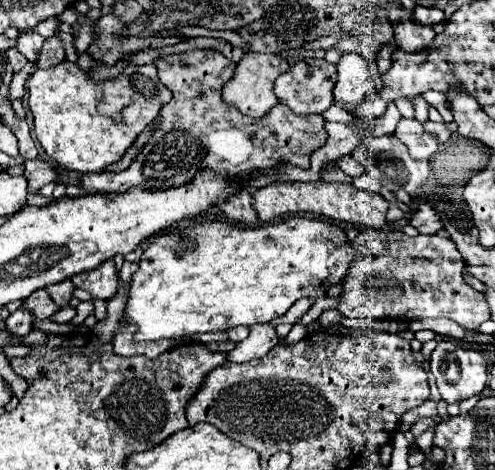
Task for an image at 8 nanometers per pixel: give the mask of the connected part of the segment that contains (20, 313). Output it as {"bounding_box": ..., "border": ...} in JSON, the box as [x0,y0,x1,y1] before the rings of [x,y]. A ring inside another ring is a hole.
{"bounding_box":[7,309,33,337],"border":[[[17,309],[13,315],[7,317],[7,331],[11,335],[21,335],[25,337],[31,329],[33,329],[33,315],[29,311],[23,311],[23,309]]]}

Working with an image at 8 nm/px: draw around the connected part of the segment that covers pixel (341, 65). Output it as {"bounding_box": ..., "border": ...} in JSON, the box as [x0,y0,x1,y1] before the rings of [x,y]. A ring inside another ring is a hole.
{"bounding_box":[333,51,375,105],"border":[[[357,51],[345,53],[337,63],[337,69],[339,79],[333,89],[335,99],[357,105],[365,99],[367,93],[375,91],[375,83],[369,73],[369,61],[361,53]]]}

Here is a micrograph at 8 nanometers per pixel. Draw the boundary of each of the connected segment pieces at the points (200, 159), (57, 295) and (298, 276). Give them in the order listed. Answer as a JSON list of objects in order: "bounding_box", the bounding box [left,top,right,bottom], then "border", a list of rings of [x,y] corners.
[{"bounding_box":[81,49,327,193],"border":[[[195,49],[195,51],[181,53],[181,55],[159,59],[155,63],[155,67],[159,71],[159,79],[163,81],[163,85],[167,85],[167,89],[171,89],[171,93],[173,93],[173,99],[167,105],[163,105],[163,109],[161,109],[161,125],[157,129],[157,137],[153,137],[143,147],[139,157],[135,157],[133,163],[125,171],[119,171],[119,173],[117,171],[103,171],[103,173],[81,175],[81,187],[87,193],[97,193],[97,191],[123,193],[131,187],[169,189],[169,187],[177,187],[177,185],[191,181],[191,177],[197,171],[207,169],[207,167],[217,171],[223,177],[237,177],[247,171],[259,171],[259,169],[265,169],[265,167],[281,163],[281,161],[291,163],[301,169],[309,169],[309,155],[315,149],[319,149],[321,145],[325,145],[325,141],[327,141],[325,119],[321,115],[299,117],[299,115],[291,113],[291,109],[287,109],[285,105],[279,103],[269,111],[269,115],[265,115],[261,119],[251,119],[251,117],[239,113],[235,107],[225,105],[221,101],[221,89],[233,77],[235,63],[229,61],[221,53],[211,53],[207,49]]]},{"bounding_box":[45,279,73,307],"border":[[[69,279],[55,283],[55,285],[47,285],[45,287],[51,293],[51,301],[55,301],[55,305],[59,307],[67,307],[69,299],[71,299],[71,291],[73,291],[73,283]]]},{"bounding_box":[121,215,355,343],"border":[[[295,215],[259,227],[239,227],[225,221],[191,221],[159,235],[145,249],[139,261],[139,271],[133,273],[127,289],[123,309],[125,319],[121,319],[121,327],[135,325],[137,331],[133,339],[143,343],[227,331],[239,325],[251,327],[255,323],[267,323],[281,317],[301,297],[323,297],[331,285],[345,277],[353,259],[355,251],[345,231],[333,223],[313,217]]]}]

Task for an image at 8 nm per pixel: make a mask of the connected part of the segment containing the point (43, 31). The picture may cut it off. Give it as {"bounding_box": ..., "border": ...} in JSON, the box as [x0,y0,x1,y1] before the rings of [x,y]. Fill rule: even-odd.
{"bounding_box":[34,17,59,39],"border":[[[50,17],[37,24],[34,31],[39,33],[45,39],[53,36],[57,30],[59,30],[59,21],[56,17]]]}

